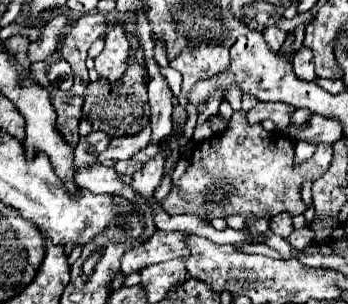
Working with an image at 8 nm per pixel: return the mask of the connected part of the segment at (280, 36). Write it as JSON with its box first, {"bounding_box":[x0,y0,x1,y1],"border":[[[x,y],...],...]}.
{"bounding_box":[263,25,287,51],"border":[[[273,25],[273,27],[263,29],[263,35],[265,35],[265,41],[267,41],[269,49],[271,49],[271,51],[279,51],[281,45],[283,45],[283,41],[285,41],[285,35],[287,35],[287,33],[281,31],[281,29],[277,29],[277,27]]]}

